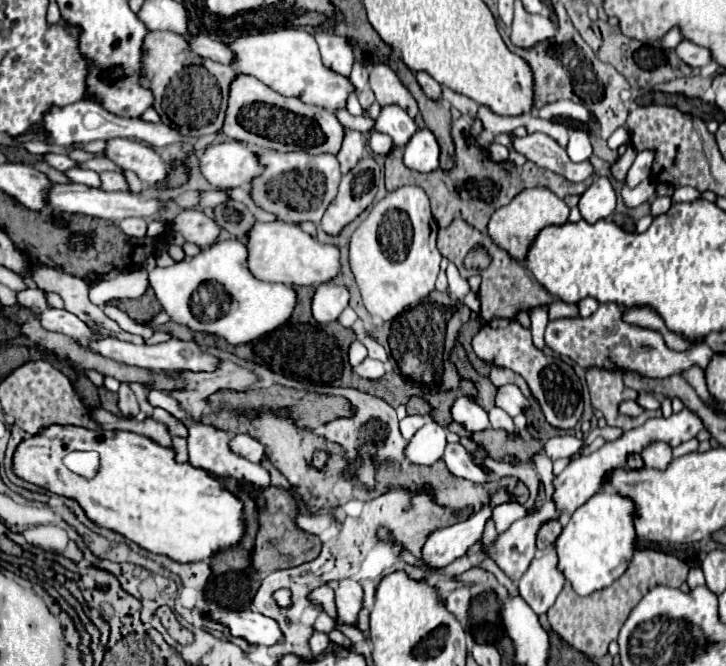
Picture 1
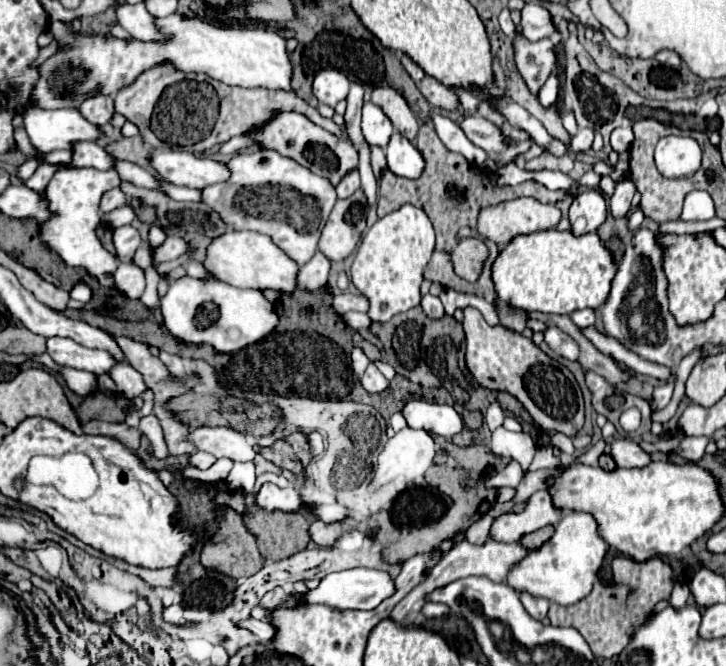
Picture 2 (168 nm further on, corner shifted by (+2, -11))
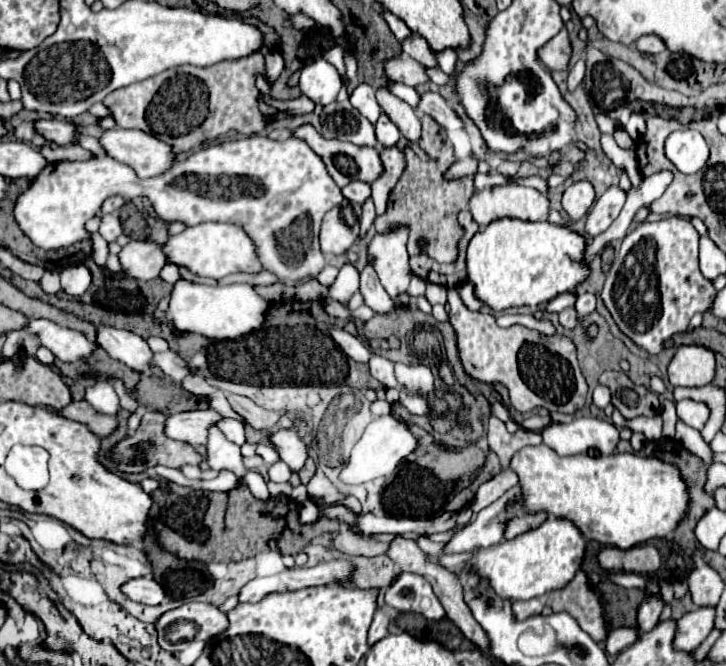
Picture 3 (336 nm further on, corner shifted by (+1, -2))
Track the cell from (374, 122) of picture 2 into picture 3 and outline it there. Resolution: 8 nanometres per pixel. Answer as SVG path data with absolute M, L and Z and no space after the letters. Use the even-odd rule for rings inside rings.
M359 84L353 92L351 92L351 96L349 96L349 100L351 100L351 104L369 120L369 122L377 122L377 118L379 118L379 114L381 114L381 108L379 108L379 104L377 104L377 100L375 100L375 88L371 88L369 84Z

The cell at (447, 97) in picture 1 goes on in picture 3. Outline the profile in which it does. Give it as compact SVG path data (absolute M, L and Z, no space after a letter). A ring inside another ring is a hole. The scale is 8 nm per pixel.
M407 54L387 58L387 62L383 62L383 68L385 68L385 74L389 80L403 82L407 86L417 86L417 84L423 84L429 80L423 66Z

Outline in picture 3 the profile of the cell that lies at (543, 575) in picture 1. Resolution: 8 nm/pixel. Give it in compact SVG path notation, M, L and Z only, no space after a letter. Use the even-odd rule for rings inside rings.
M531 598L531 600L521 600L521 602L513 602L513 614L515 618L523 620L529 616L537 616L543 610L543 600L541 598Z

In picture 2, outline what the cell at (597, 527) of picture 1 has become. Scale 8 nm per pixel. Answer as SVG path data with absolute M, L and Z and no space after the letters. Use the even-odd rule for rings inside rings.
M564 511L560 523L556 525L556 533L548 543L544 543L540 549L530 551L508 575L508 585L514 587L516 591L528 591L536 597L546 597L554 603L560 605L574 605L580 599L588 597L592 591L592 585L596 581L596 573L602 567L602 559L608 553L608 543L598 535L598 521L594 515L584 513L584 511Z

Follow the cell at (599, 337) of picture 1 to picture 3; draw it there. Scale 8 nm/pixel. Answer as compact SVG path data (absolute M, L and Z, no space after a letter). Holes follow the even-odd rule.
M565 308L561 314L559 314L559 322L565 326L565 328L575 328L575 324L577 324L577 312L573 310L573 308Z

